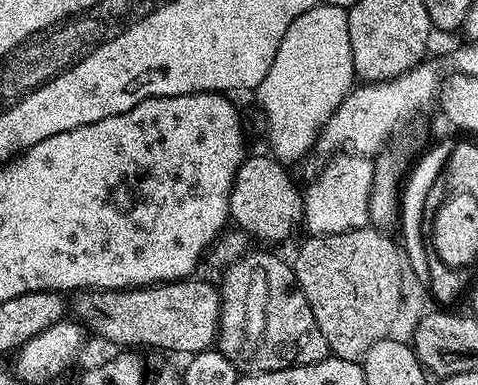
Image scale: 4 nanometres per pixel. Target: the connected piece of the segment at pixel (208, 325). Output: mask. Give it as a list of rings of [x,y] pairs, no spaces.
[[[187,278],[161,284],[151,284],[141,288],[121,290],[78,290],[69,297],[68,308],[77,323],[90,328],[102,340],[110,344],[122,344],[123,349],[137,349],[137,344],[146,348],[163,348],[166,352],[205,352],[211,347],[214,335],[220,332],[220,317],[224,312],[224,301],[219,289],[206,280]]]

